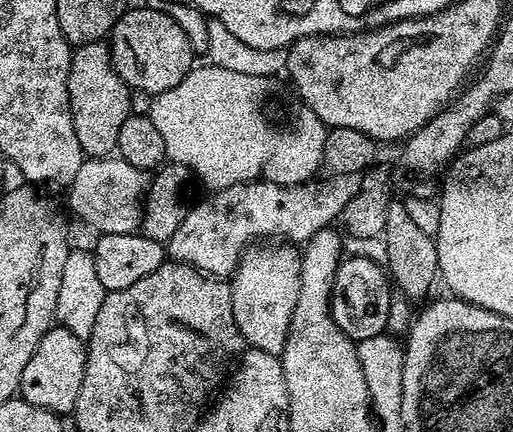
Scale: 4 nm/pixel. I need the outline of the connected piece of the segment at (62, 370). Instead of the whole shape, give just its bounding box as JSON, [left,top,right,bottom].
[19,325,87,415]

